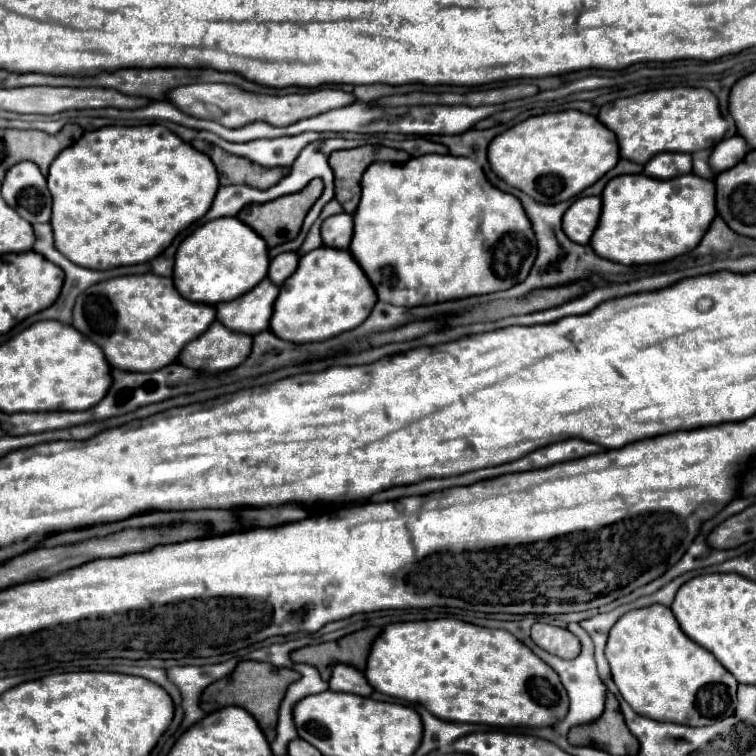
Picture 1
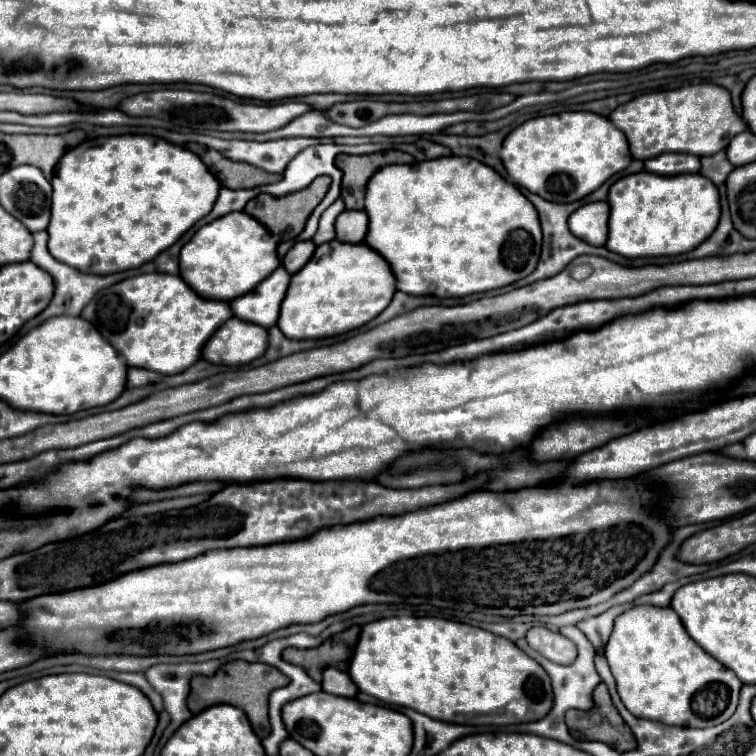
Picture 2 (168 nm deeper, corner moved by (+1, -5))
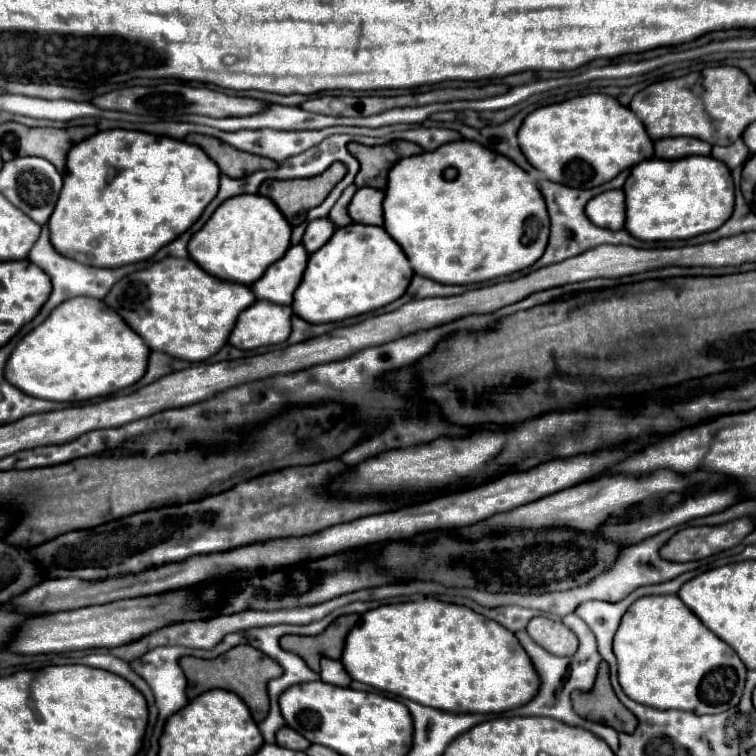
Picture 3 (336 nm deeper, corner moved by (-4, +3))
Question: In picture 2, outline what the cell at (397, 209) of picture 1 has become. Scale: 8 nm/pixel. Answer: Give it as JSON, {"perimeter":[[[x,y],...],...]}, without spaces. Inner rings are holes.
{"perimeter":[[[442,156],[418,164],[384,166],[372,176],[366,190],[370,218],[366,244],[380,252],[406,294],[432,294],[438,298],[480,294],[526,278],[538,264],[542,230],[532,202],[494,168],[466,156]]]}

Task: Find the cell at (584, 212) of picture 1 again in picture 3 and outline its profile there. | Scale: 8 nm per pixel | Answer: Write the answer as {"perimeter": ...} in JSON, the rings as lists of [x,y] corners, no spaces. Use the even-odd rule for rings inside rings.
{"perimeter":[[[609,190],[591,198],[585,206],[587,218],[607,230],[621,230],[625,224],[625,194],[623,190]]]}

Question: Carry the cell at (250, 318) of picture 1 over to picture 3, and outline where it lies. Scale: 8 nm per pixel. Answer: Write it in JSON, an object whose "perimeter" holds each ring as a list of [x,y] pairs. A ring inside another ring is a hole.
{"perimeter":[[[301,244],[291,246],[281,260],[271,264],[265,274],[255,284],[251,284],[255,298],[289,306],[293,302],[293,292],[301,282],[307,258],[309,256],[305,248],[301,248]]]}

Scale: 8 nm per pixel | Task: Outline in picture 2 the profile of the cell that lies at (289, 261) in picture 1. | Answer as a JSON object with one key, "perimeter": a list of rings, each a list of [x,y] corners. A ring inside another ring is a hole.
{"perimeter":[[[298,240],[292,248],[290,248],[290,252],[284,256],[284,260],[282,260],[282,266],[290,272],[290,274],[294,274],[294,272],[298,272],[310,258],[312,258],[312,252],[316,250],[316,244],[312,242],[312,240]]]}

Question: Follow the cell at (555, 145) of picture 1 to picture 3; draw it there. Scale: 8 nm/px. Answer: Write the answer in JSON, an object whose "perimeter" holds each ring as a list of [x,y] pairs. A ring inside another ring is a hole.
{"perimeter":[[[605,94],[577,96],[537,108],[523,120],[517,138],[521,152],[533,168],[547,180],[571,188],[601,186],[625,168],[653,156],[653,142],[641,120],[629,108]]]}

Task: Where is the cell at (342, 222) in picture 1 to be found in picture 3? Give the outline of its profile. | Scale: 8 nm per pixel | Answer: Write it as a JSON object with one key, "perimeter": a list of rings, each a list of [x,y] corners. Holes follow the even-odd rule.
{"perimeter":[[[359,188],[349,204],[349,216],[357,224],[383,224],[383,192],[373,188]]]}

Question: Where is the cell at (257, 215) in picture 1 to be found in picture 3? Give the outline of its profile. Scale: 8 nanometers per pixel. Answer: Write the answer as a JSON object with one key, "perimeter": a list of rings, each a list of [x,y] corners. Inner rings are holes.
{"perimeter":[[[341,162],[331,164],[323,174],[303,180],[265,180],[259,194],[273,200],[291,226],[305,222],[305,210],[319,206],[333,186],[345,176],[347,168]]]}

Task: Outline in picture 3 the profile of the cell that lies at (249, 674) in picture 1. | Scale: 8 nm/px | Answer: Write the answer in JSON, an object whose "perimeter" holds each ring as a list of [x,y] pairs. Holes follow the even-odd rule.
{"perimeter":[[[235,646],[229,652],[213,658],[213,660],[201,660],[201,658],[181,658],[181,668],[187,676],[187,696],[189,700],[195,700],[199,694],[215,688],[223,688],[229,692],[235,692],[251,710],[253,720],[259,724],[265,720],[269,712],[269,694],[267,694],[267,684],[273,678],[279,678],[283,674],[283,668],[263,652],[255,650],[253,646]]]}

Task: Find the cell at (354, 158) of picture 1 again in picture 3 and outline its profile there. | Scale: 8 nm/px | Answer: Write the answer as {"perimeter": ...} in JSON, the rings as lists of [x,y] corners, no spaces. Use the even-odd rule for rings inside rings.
{"perimeter":[[[397,140],[383,146],[363,146],[363,144],[351,142],[347,148],[361,164],[361,170],[355,176],[355,186],[357,188],[369,186],[377,190],[385,188],[387,172],[397,160],[423,152],[419,144],[413,144],[407,140]]]}

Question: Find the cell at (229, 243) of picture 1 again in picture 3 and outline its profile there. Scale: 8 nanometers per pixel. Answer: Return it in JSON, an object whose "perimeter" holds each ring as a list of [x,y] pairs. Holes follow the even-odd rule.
{"perimeter":[[[235,196],[221,204],[215,214],[207,220],[207,224],[189,240],[189,258],[195,260],[207,274],[239,282],[239,284],[253,284],[259,280],[269,268],[269,264],[277,262],[285,250],[289,248],[291,226],[287,220],[277,212],[277,206],[263,196]]]}

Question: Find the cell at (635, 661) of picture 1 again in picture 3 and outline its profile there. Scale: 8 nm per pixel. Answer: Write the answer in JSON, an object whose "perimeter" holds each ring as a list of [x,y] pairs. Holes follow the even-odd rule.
{"perimeter":[[[643,596],[625,612],[613,638],[619,684],[625,694],[651,708],[721,714],[739,704],[745,664],[679,600],[679,596]]]}

